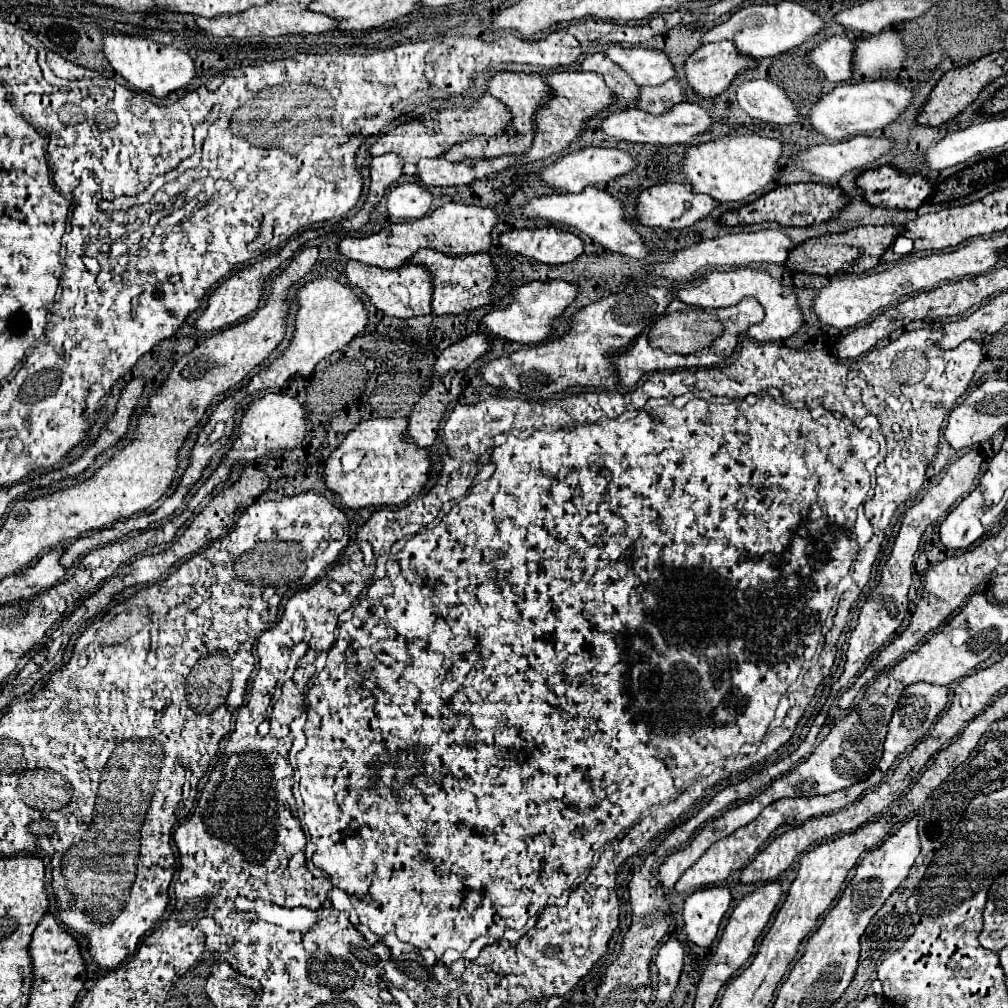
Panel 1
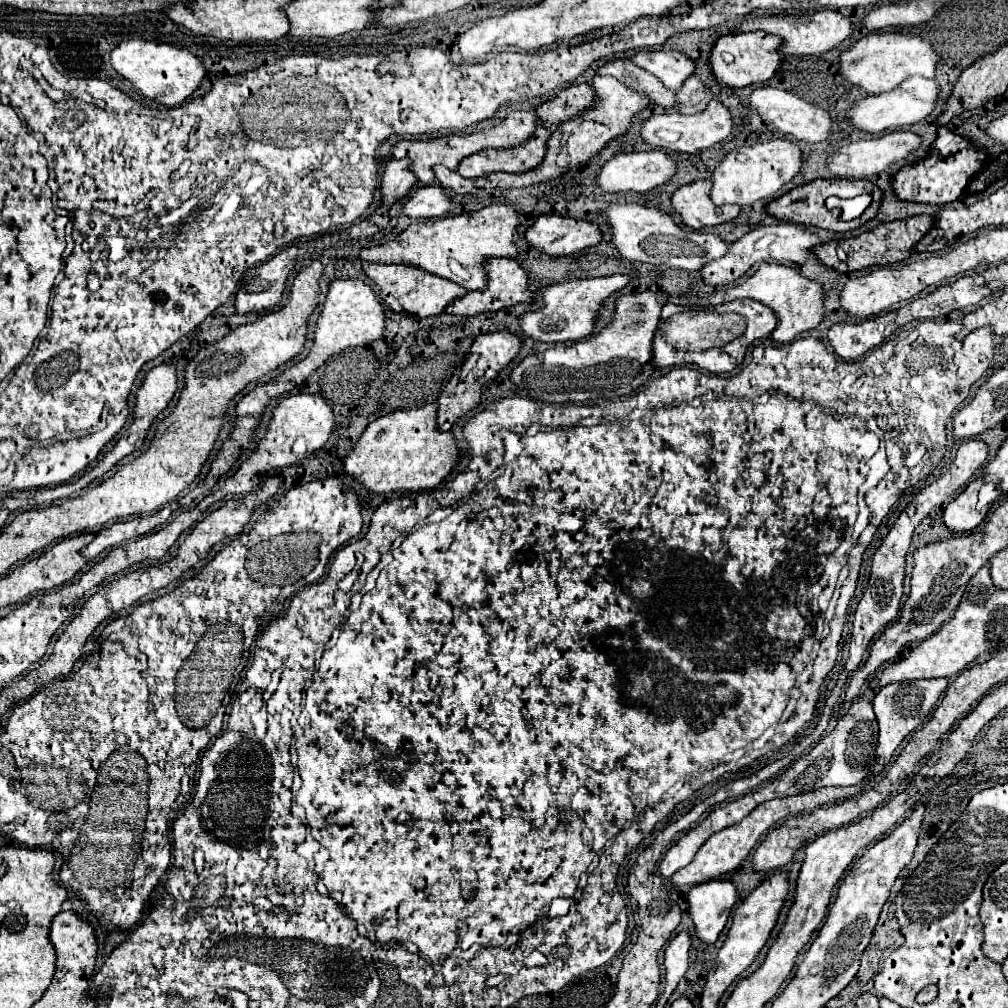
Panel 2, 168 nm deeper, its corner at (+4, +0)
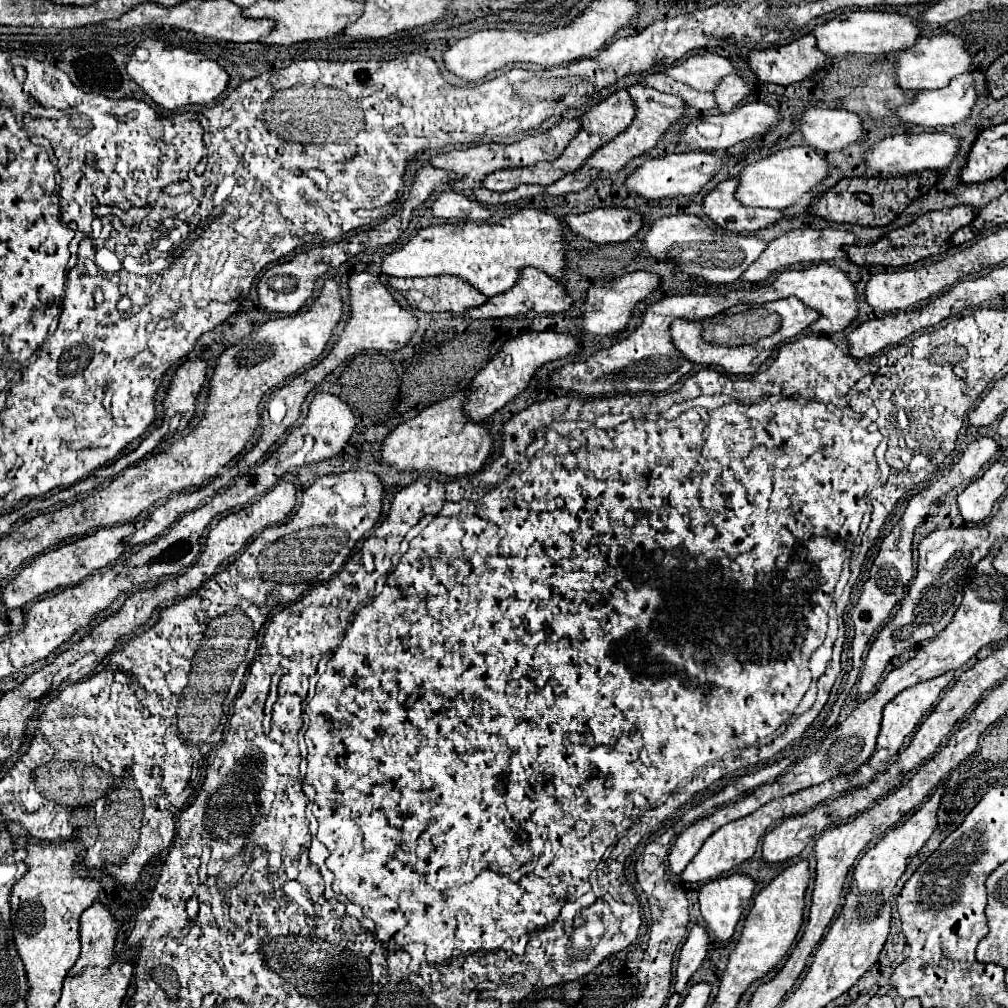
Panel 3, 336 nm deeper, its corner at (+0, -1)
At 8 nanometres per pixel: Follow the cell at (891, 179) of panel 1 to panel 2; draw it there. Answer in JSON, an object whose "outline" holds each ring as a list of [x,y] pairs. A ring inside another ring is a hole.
{"outline":[[[947,126],[939,128],[939,136],[929,150],[929,158],[923,156],[913,164],[903,166],[901,170],[891,176],[891,188],[899,200],[905,202],[921,202],[921,204],[949,204],[957,200],[967,186],[969,178],[981,170],[981,164],[985,162],[985,154],[975,150],[969,140],[953,134]]]}

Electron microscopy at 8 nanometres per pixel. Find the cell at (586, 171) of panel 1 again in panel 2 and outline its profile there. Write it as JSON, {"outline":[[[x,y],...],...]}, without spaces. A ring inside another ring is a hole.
{"outline":[[[649,150],[649,152],[619,152],[609,162],[601,166],[601,170],[595,174],[595,186],[603,192],[647,192],[655,186],[661,186],[671,180],[675,174],[675,160],[667,156],[663,150]]]}

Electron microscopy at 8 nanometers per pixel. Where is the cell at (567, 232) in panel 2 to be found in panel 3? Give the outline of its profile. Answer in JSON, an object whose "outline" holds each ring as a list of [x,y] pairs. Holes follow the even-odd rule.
{"outline":[[[603,207],[603,209],[595,209],[589,213],[581,213],[581,215],[567,215],[565,223],[571,227],[573,233],[593,243],[621,243],[633,237],[643,227],[643,215],[631,209],[625,209],[625,207]]]}

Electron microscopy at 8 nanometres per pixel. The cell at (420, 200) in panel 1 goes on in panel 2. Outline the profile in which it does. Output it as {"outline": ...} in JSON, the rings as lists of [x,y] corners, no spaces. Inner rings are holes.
{"outline":[[[417,186],[411,196],[403,202],[403,214],[413,220],[437,218],[451,212],[451,200],[441,186]]]}

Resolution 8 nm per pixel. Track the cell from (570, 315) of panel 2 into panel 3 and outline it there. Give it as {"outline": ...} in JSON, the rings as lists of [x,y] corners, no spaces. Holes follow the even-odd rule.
{"outline":[[[635,271],[635,273],[627,273],[621,279],[609,281],[609,283],[601,283],[595,285],[587,291],[587,301],[585,301],[585,319],[577,319],[579,325],[583,327],[583,331],[591,333],[591,335],[615,335],[627,329],[631,317],[633,317],[633,309],[637,303],[645,301],[651,293],[655,293],[661,287],[661,279],[655,273],[649,271]]]}

